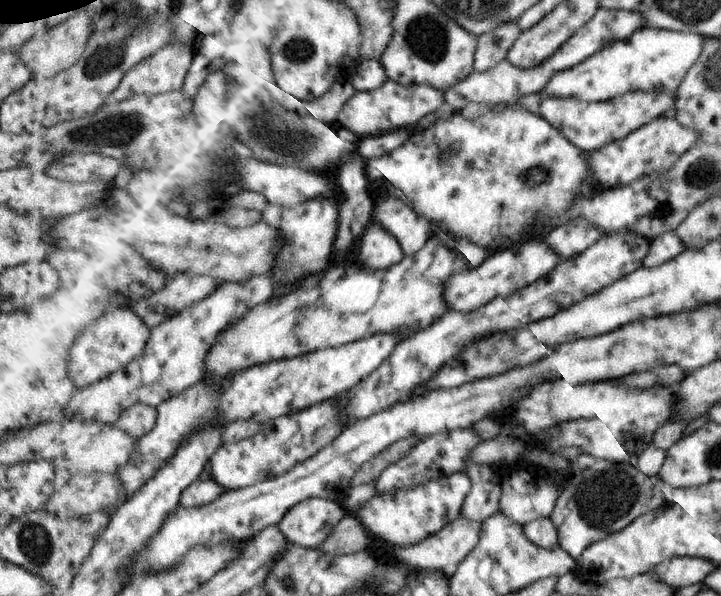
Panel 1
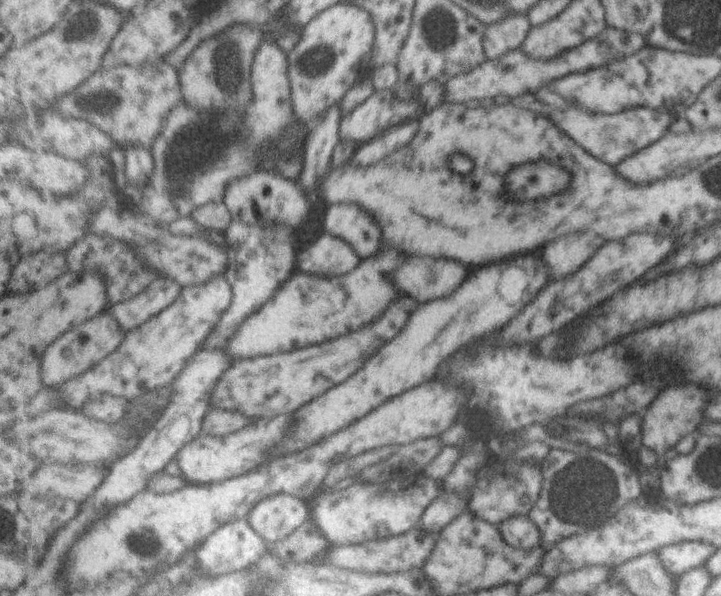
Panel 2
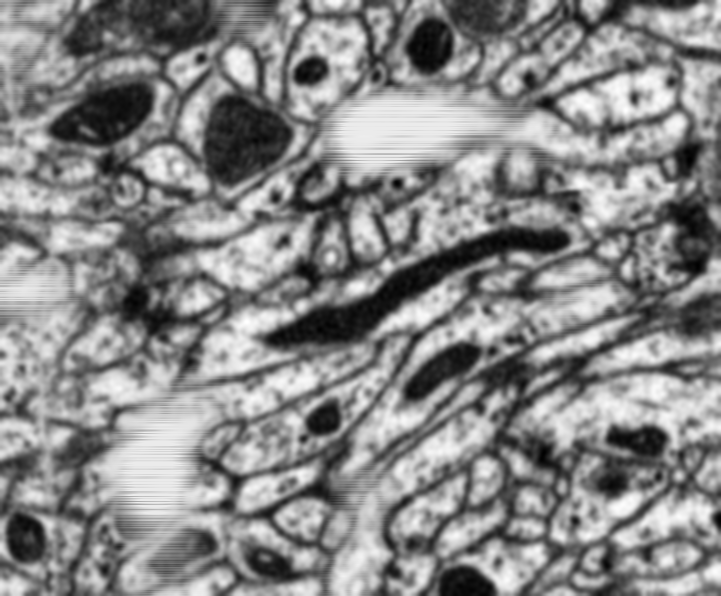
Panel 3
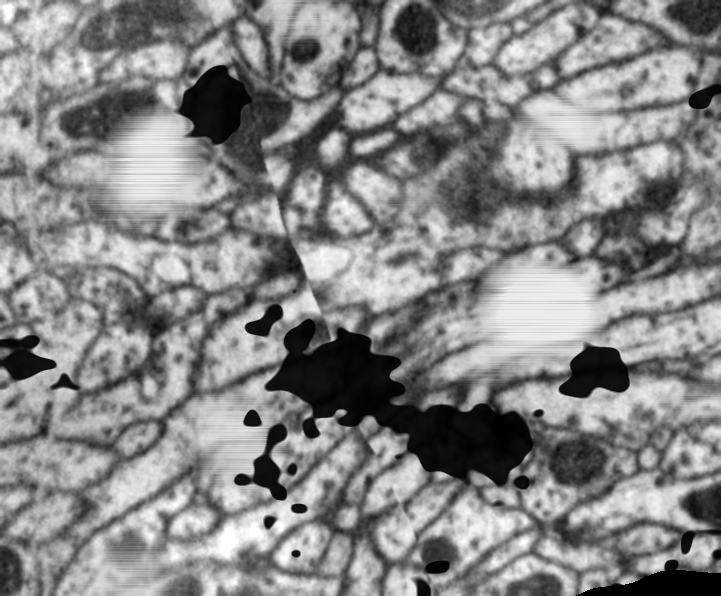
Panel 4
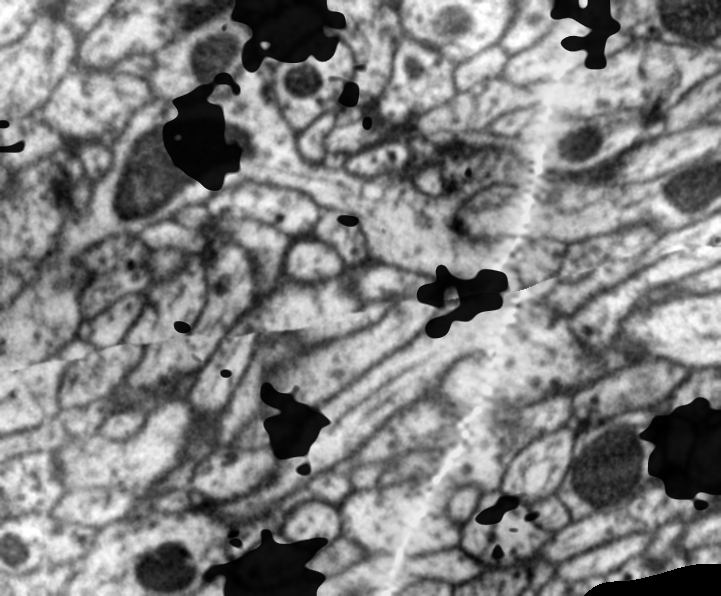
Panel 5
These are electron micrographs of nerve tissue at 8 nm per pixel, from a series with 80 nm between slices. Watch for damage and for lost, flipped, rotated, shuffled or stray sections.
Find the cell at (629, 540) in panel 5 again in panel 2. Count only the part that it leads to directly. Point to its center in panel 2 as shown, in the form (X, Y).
(587, 580)

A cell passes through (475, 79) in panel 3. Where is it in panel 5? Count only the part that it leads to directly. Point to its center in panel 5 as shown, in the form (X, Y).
(489, 65)

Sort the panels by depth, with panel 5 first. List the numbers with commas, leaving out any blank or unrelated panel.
5, 2, 1, 4, 3

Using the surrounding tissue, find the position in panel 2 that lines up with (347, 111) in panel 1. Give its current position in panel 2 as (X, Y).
(352, 123)

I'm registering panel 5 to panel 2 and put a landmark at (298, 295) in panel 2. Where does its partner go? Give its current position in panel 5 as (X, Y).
(282, 296)

